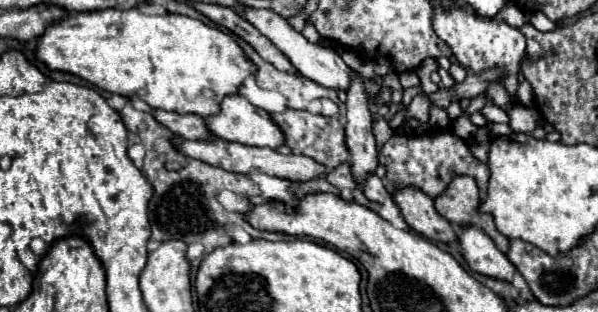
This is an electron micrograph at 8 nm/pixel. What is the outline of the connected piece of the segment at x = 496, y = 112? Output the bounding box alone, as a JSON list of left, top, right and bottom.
[482,104,510,124]

